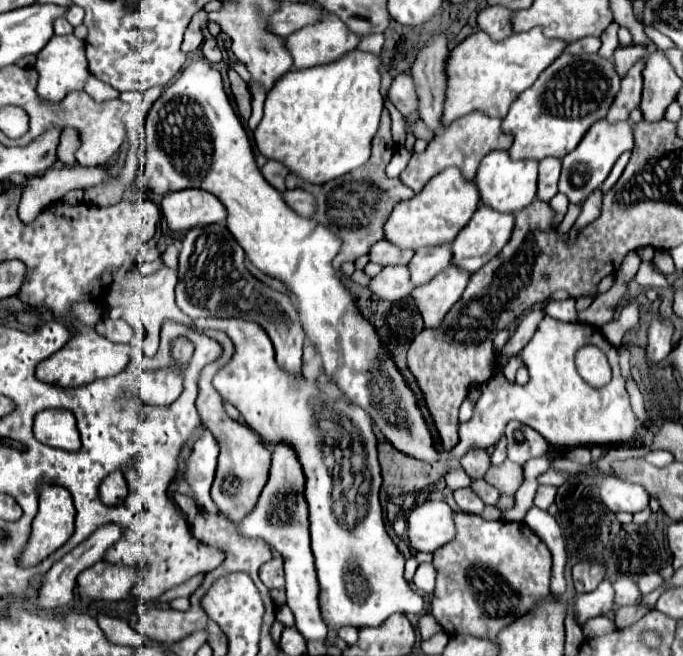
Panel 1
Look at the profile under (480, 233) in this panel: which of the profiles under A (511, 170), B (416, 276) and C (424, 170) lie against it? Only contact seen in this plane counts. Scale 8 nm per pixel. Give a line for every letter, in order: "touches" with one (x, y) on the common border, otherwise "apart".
A: touches (496, 211)
B: touches (451, 253)
C: apart

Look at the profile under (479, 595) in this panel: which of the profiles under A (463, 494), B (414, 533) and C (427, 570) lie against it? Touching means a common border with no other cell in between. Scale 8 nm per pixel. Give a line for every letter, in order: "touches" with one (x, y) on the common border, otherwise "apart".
A: touches (470, 512)
B: touches (452, 537)
C: touches (435, 578)

